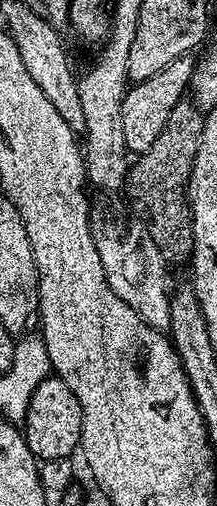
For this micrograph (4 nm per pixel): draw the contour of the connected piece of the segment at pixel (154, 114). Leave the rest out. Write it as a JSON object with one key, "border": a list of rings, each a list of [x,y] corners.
{"border":[[[183,54],[181,58],[174,60],[174,64],[166,64],[162,72],[154,72],[154,76],[135,83],[124,95],[122,136],[126,136],[126,144],[133,155],[146,153],[150,144],[158,140],[158,132],[166,128],[166,120],[170,120],[170,112],[174,112],[174,104],[178,104],[189,93],[195,67],[196,58],[192,54]]]}

